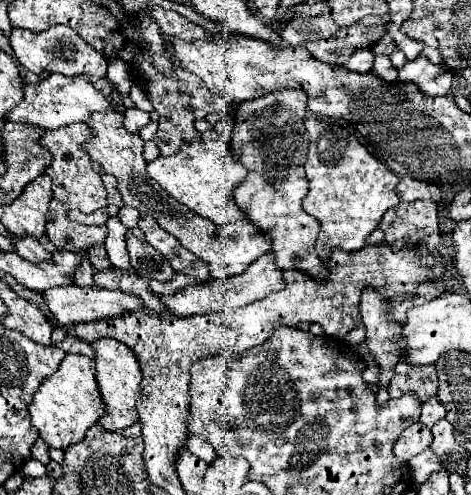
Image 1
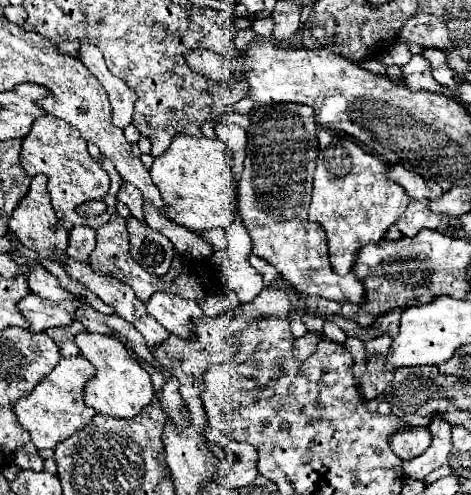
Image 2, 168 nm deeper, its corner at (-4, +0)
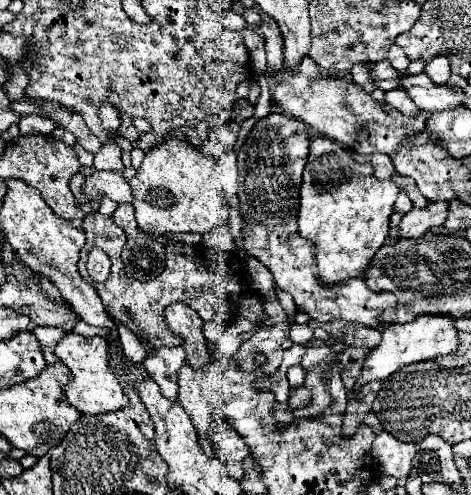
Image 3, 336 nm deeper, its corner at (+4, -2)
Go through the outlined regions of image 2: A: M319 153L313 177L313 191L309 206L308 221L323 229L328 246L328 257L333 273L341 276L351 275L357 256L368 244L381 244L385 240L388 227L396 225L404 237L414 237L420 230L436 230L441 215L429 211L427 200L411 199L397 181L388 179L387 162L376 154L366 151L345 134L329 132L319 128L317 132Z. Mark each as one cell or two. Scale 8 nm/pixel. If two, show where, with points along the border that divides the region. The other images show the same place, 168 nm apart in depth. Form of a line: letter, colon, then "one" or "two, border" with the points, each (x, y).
A: two, border (411, 199), (403, 211), (395, 223)

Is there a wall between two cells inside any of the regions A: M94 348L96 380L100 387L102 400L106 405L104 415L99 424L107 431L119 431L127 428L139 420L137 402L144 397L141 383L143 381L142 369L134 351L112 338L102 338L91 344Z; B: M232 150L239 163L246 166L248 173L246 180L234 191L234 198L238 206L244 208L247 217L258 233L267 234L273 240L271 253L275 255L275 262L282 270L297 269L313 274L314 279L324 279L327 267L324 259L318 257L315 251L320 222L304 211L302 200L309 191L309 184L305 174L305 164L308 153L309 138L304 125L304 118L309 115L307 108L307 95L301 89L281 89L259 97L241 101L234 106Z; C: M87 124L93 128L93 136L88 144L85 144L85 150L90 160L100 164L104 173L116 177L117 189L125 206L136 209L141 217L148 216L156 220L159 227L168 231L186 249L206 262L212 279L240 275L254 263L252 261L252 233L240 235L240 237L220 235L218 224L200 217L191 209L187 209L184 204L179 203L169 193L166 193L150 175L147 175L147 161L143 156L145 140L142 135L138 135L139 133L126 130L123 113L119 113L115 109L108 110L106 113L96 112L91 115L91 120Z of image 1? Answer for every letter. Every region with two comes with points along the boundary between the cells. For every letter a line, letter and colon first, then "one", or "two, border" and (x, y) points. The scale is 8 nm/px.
A: one
B: one
C: one

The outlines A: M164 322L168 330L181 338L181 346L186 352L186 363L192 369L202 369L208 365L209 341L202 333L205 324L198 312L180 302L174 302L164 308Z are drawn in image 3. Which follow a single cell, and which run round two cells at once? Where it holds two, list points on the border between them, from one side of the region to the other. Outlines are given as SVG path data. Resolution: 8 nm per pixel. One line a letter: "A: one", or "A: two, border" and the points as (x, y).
A: one

